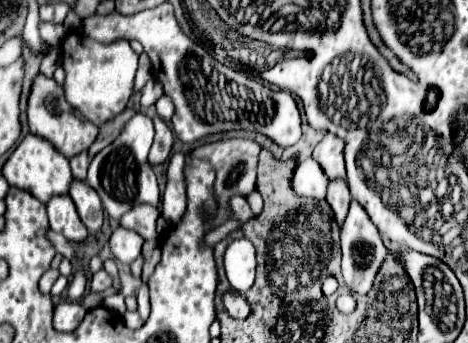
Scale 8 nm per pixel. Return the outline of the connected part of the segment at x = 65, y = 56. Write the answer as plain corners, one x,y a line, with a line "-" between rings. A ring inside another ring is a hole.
72,32
66,34
60,50
62,50
62,68
66,72
66,80
62,88
68,104
80,110
80,114
86,116
86,120
90,120
98,128
104,122
112,120
114,116
122,114
130,100
134,74
138,70
138,54
130,48
128,40
114,40
110,44
102,44
86,34
-
70,56
72,56
72,64
70,64

